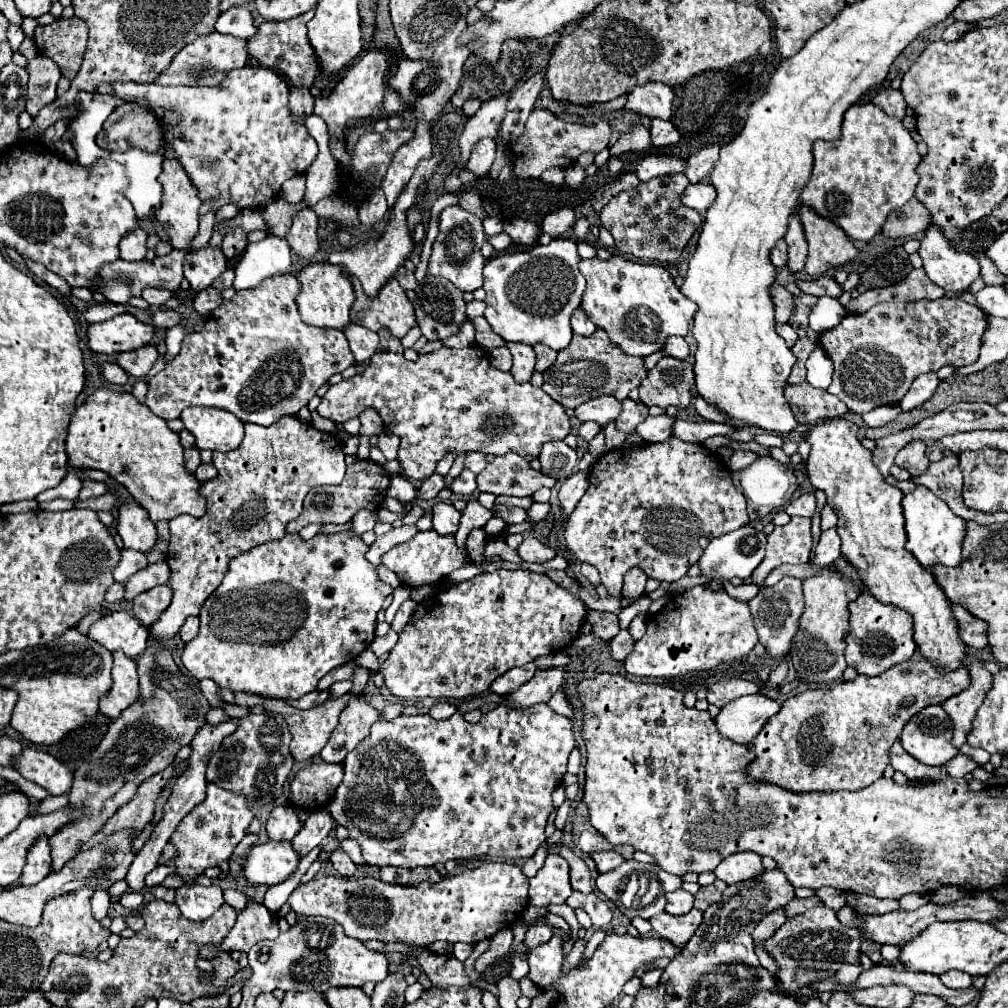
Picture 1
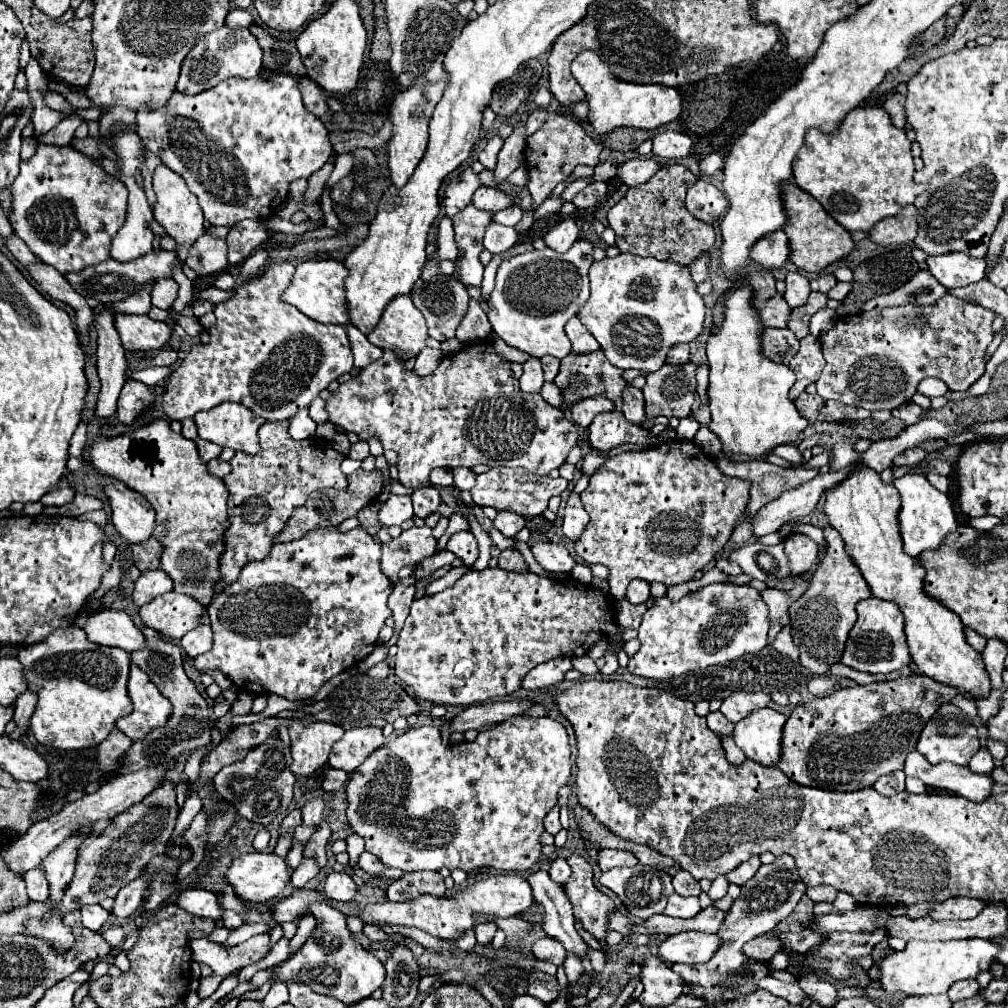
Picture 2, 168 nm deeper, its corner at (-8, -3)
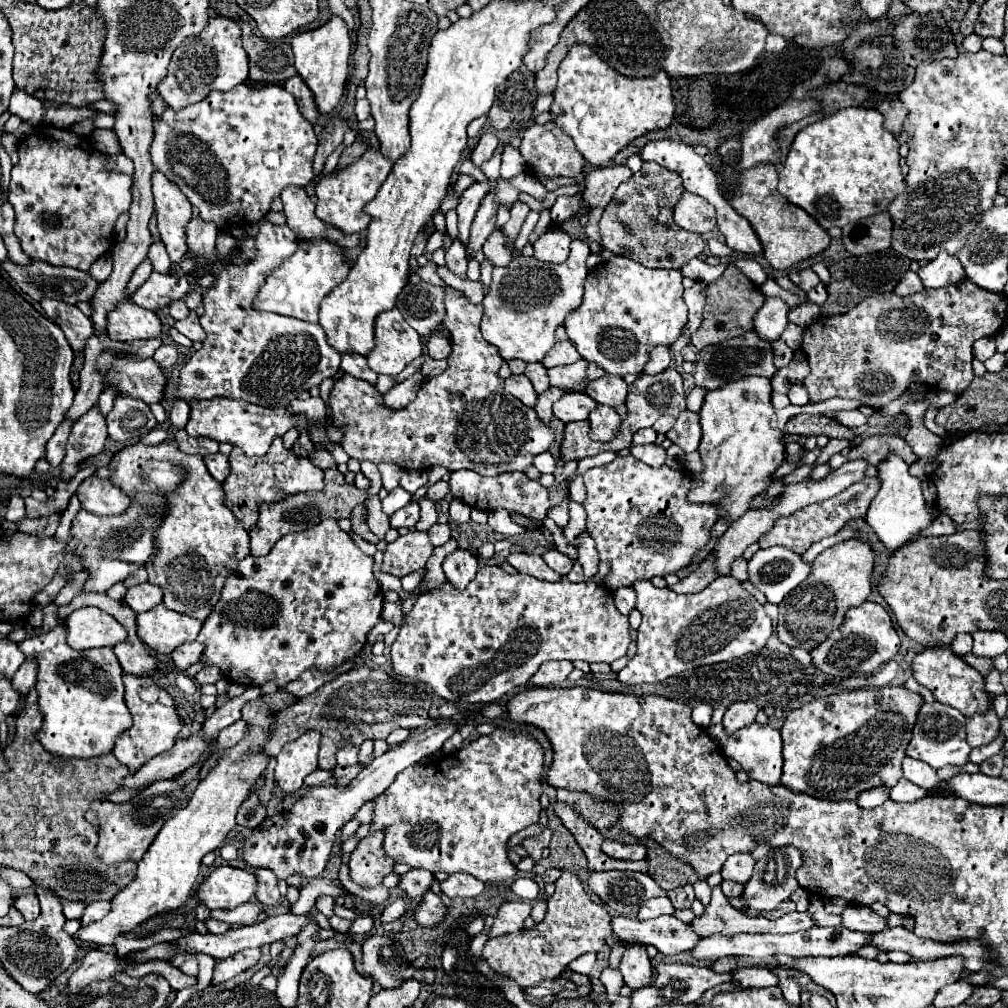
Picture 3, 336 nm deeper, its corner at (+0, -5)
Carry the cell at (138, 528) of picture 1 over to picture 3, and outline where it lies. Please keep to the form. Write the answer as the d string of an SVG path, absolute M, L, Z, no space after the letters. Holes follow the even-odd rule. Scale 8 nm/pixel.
M97 475L87 477L79 489L77 497L83 509L95 515L121 515L129 507L129 497L111 483L111 479L101 479Z

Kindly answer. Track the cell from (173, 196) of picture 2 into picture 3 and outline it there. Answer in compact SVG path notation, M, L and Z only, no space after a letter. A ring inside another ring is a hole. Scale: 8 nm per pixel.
M159 171L153 173L153 197L159 237L165 243L171 261L179 263L187 253L185 225L191 219L191 203L181 189Z

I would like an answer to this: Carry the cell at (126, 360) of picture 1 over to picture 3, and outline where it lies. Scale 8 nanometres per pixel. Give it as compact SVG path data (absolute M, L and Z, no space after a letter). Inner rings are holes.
M161 345L157 351L155 351L155 361L161 365L161 367L171 367L177 363L177 349L173 345Z

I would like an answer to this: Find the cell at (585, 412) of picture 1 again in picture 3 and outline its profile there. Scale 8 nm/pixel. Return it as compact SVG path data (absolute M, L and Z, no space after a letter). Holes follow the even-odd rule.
M565 393L559 401L553 403L553 415L563 423L587 419L597 403L585 393Z

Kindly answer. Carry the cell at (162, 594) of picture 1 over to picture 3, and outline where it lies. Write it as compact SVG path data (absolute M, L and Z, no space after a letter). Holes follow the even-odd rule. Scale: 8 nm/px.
M163 603L137 615L137 633L141 641L163 655L171 655L179 645L195 641L199 631L201 623L197 619L171 611Z

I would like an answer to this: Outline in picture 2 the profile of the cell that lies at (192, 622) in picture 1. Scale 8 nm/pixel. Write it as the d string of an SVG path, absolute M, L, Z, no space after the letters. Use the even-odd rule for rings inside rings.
M205 615L195 629L191 629L189 633L183 635L181 647L185 649L185 653L189 657L197 657L201 653L207 653L211 649L211 645L213 645L213 631L211 631L209 619Z

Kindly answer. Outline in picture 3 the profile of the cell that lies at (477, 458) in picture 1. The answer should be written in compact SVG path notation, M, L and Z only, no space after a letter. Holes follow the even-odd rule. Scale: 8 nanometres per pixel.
M439 481L439 483L435 483L435 485L431 485L431 487L427 489L427 499L431 499L431 501L441 501L447 493L449 493L449 491L447 491L447 481Z

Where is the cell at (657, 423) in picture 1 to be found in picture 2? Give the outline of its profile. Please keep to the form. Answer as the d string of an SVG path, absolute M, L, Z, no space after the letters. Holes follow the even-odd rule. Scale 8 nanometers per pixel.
M611 411L611 413L601 413L599 417L593 419L589 425L589 443L595 449L609 451L617 445L623 443L645 443L645 445L657 445L659 437L651 433L647 427L631 425L623 413Z

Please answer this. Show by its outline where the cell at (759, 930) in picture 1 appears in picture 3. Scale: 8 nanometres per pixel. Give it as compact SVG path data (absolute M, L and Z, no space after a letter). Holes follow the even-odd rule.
M733 957L717 959L717 961L711 965L711 969L713 969L715 973L731 973L731 971L735 969L735 959L733 959Z

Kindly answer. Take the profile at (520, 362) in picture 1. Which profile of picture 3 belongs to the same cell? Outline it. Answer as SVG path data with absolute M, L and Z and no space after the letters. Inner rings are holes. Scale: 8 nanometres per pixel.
M511 375L509 379L505 379L505 391L511 393L515 399L523 401L527 407L535 407L537 403L535 389L525 375Z

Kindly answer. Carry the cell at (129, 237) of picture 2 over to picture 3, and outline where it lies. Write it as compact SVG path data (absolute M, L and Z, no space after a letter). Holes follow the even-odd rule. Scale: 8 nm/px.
M103 255L103 259L97 259L87 273L89 273L97 283L103 283L103 281L109 277L109 273L111 273L111 257L109 257L109 255Z

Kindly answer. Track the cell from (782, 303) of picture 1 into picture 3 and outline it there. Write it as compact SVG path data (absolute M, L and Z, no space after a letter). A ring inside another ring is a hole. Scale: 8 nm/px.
M733 265L725 269L725 273L707 285L707 297L705 297L705 311L701 327L691 335L691 345L701 351L707 345L715 345L723 339L741 337L745 331L753 329L753 315L759 311L759 307L765 303L763 295L759 295L757 287Z

